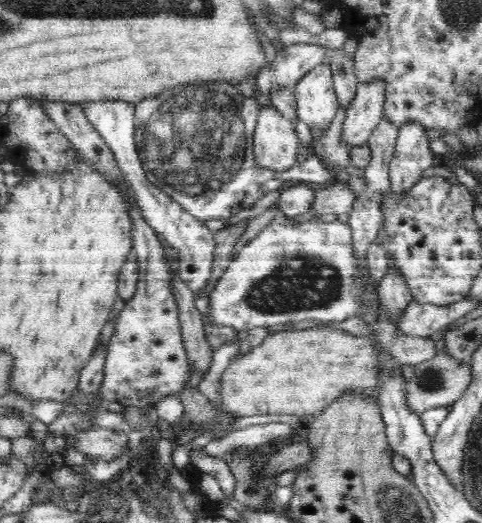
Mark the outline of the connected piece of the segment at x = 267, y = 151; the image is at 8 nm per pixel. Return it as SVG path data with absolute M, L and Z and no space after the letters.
M260 105L255 139L252 139L257 165L284 173L298 163L299 137L292 120L285 119L273 105Z

